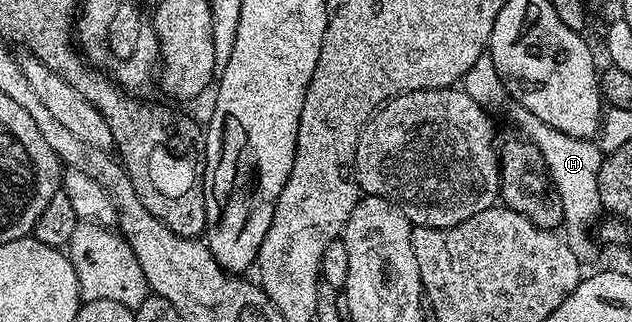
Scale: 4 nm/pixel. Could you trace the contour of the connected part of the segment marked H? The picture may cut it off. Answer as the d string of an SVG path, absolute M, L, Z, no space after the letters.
M510 103L507 112L510 120L517 126L516 130L527 141L534 144L545 158L546 166L549 168L550 178L561 196L563 212L563 236L570 246L570 251L580 260L587 264L595 256L596 241L589 236L589 226L596 220L598 214L602 213L600 204L599 174L600 165L604 160L601 148L590 139L575 138L567 133L557 131L552 125L545 124L519 103Z

